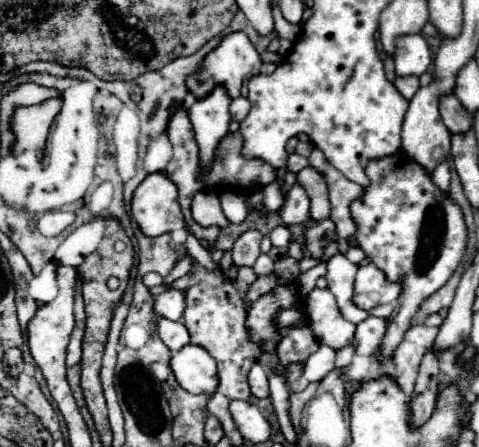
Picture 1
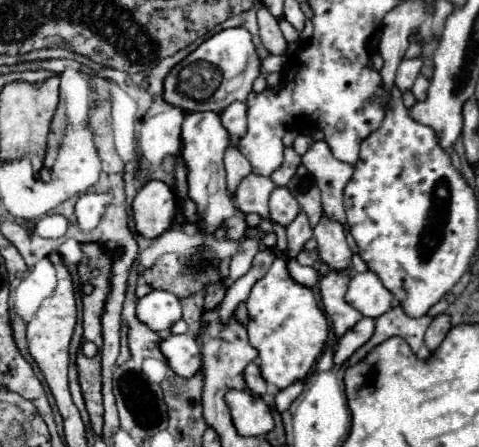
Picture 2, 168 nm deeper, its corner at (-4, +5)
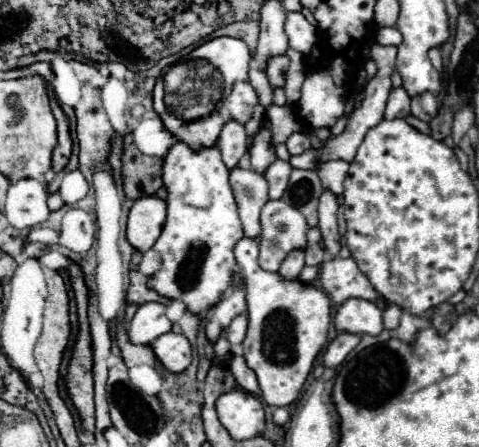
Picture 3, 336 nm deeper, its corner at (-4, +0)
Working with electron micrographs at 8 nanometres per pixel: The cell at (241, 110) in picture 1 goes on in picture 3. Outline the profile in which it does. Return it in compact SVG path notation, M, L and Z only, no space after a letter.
M227 121L217 139L217 147L223 155L223 163L233 169L237 161L247 153L247 133L239 121Z

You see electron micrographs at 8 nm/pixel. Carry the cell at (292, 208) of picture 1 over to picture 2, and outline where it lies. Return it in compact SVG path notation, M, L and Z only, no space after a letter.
M301 212L301 214L287 226L287 250L285 250L285 252L277 250L277 256L285 258L285 260L295 258L295 256L303 250L305 242L307 242L311 236L313 236L313 230L311 230L311 226L309 226L309 220L307 220L307 216Z

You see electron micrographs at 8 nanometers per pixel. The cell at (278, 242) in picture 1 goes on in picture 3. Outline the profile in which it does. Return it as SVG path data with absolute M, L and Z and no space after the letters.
M243 237L235 247L237 265L246 291L249 329L243 341L243 357L255 371L261 395L269 405L291 405L313 367L315 357L327 343L332 323L330 298L313 285L301 281L285 281L277 272L263 273L257 265L259 245L255 239Z

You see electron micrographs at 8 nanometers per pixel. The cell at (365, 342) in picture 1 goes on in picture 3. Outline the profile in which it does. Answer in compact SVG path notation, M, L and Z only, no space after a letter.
M339 333L327 347L325 355L323 355L323 365L325 367L339 367L345 357L359 345L361 335L357 333Z

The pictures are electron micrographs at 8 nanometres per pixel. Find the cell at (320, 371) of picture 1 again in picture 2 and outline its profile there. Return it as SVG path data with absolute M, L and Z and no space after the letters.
M301 380L295 382L293 386L287 386L285 390L281 390L281 392L275 396L275 406L277 406L277 410L279 410L279 412L285 412L285 410L291 406L291 402L293 402L301 392L303 392L303 382L301 382Z

